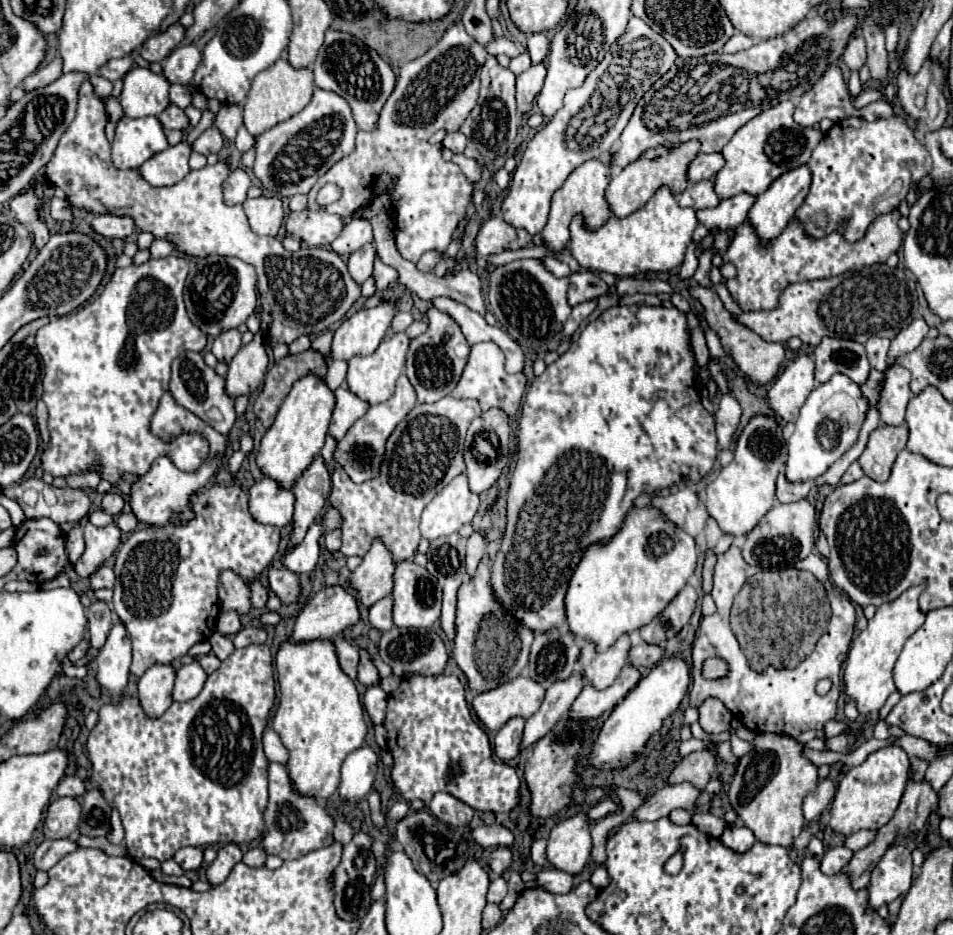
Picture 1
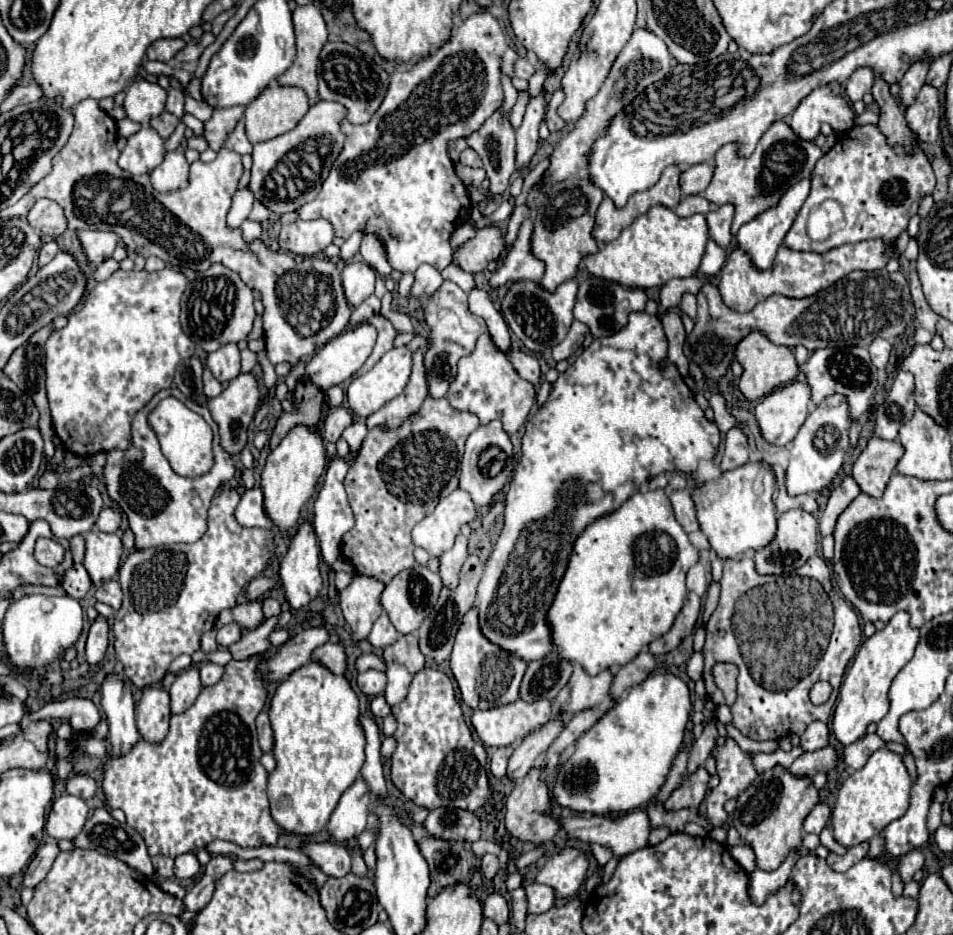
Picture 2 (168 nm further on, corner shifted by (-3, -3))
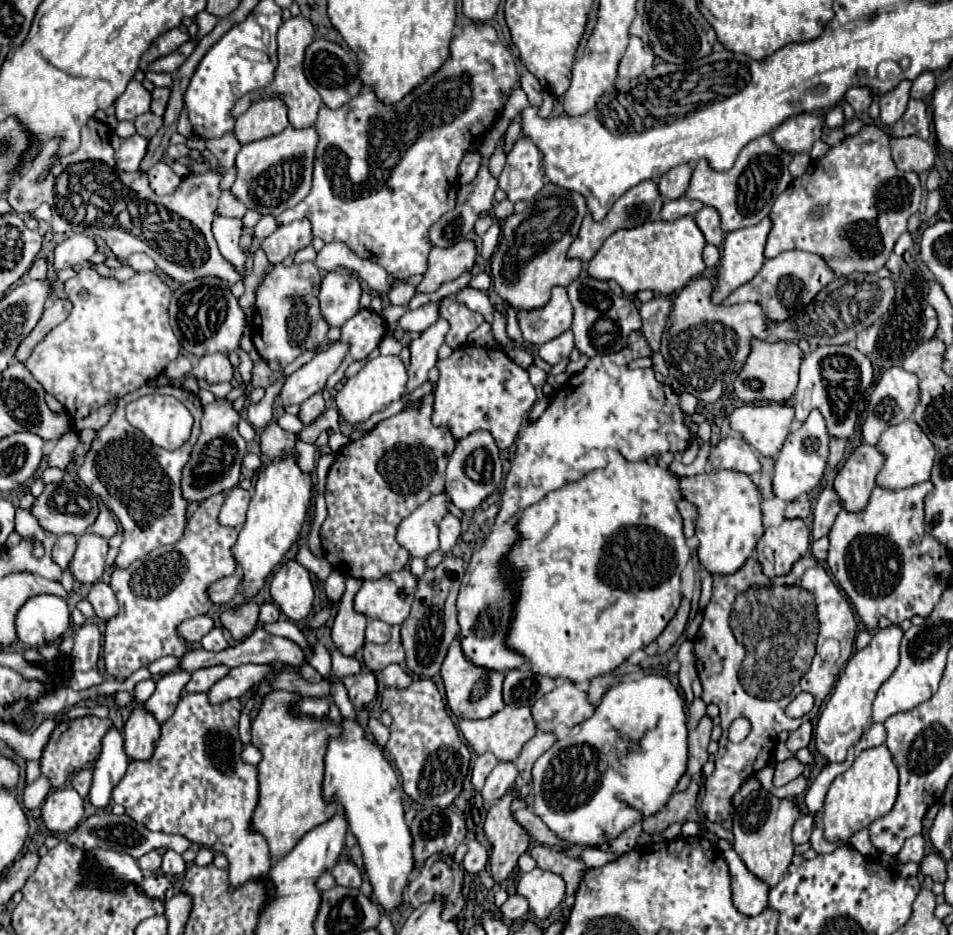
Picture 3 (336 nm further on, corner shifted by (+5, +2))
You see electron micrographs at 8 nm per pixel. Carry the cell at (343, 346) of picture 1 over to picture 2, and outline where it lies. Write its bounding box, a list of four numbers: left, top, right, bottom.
[305,325,377,391]

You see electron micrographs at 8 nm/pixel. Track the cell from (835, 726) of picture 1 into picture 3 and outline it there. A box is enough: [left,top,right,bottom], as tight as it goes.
[785,720,813,754]

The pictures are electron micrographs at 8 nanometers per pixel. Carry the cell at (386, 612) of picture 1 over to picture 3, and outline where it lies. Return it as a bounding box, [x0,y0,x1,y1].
[365,620,391,644]

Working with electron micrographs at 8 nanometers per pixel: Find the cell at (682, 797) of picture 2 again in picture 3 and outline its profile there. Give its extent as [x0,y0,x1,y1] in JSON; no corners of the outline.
[643,774,701,834]

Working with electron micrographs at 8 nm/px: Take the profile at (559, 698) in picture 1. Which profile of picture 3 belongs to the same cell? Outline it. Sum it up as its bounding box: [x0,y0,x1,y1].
[481,762,519,804]

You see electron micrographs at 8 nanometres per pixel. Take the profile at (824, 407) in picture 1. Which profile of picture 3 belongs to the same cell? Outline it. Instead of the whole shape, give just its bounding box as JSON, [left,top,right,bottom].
[773,410,829,502]

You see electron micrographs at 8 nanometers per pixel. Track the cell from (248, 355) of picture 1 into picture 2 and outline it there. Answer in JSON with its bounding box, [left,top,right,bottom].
[207,373,261,461]

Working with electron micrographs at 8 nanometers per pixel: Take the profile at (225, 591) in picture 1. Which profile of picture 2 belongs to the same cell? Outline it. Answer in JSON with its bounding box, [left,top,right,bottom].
[215,601,263,629]

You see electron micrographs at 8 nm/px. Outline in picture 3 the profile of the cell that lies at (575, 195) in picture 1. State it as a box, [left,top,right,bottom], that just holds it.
[491,178,587,308]

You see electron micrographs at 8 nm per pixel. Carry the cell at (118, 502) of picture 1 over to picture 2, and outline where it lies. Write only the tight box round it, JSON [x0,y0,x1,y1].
[97,507,121,533]

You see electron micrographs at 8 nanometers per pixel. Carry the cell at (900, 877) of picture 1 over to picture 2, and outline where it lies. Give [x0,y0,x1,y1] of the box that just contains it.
[899,849,925,883]

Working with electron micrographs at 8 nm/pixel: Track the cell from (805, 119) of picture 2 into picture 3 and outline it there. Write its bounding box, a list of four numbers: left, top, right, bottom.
[771,112,823,154]

